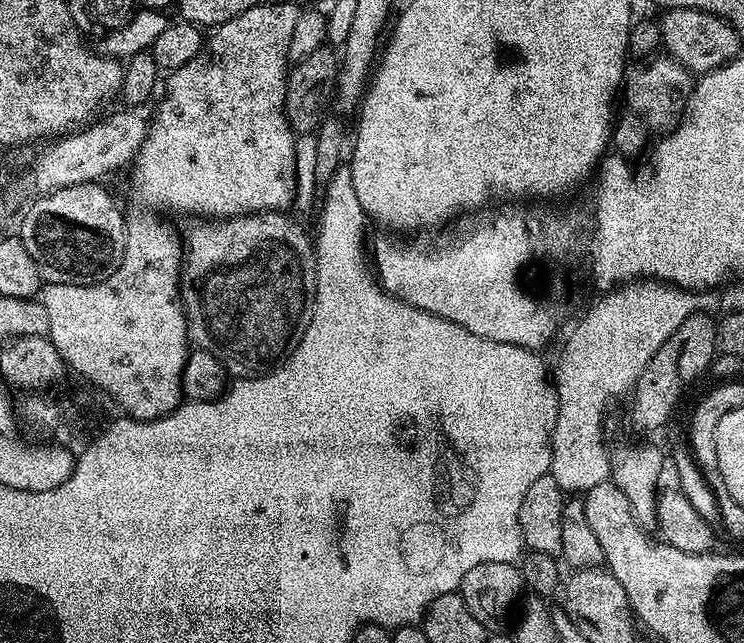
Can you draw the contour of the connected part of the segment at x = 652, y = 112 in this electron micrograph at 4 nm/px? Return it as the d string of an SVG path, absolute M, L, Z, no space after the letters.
M656 54L651 58L645 59L643 62L636 62L625 71L622 81L622 96L628 99L627 107L638 118L642 118L642 122L652 134L667 134L680 123L680 119L684 117L684 107L687 106L688 100L692 96L694 87L693 73L683 68L673 56L667 54Z

